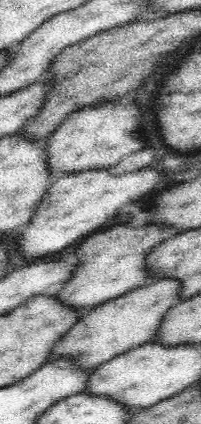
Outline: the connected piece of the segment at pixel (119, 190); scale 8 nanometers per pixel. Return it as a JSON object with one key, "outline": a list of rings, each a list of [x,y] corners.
{"outline":[[[101,167],[61,174],[53,179],[47,188],[47,196],[31,216],[30,222],[23,227],[25,232],[19,240],[21,254],[31,258],[59,252],[85,236],[91,236],[120,213],[124,214],[121,212],[123,206],[149,198],[165,188],[165,184],[169,184],[169,180],[165,182],[163,168],[137,168],[133,172],[115,174],[109,167]]]}

